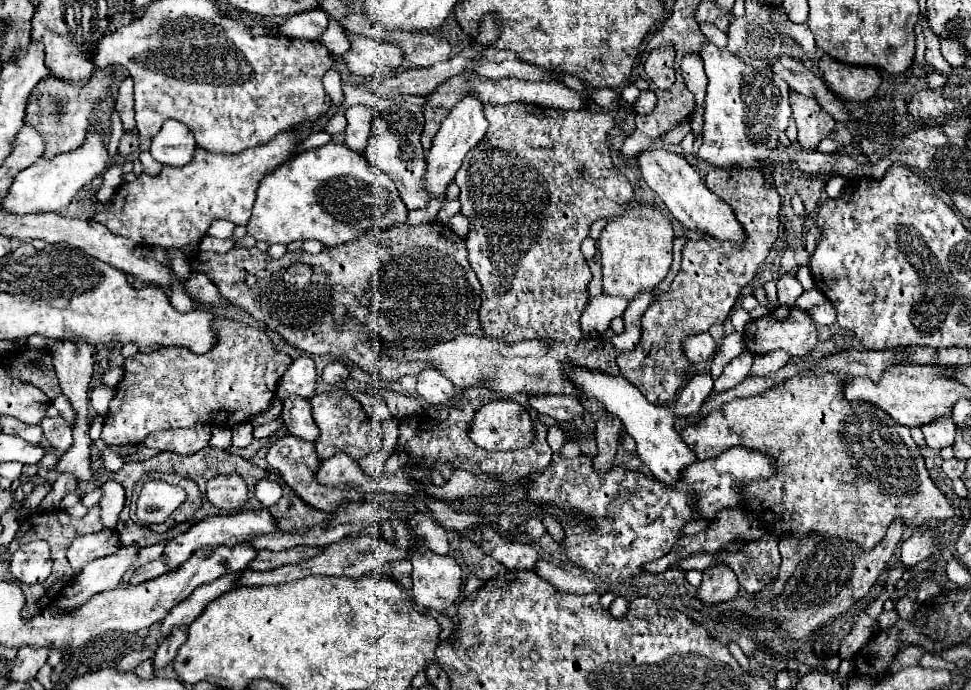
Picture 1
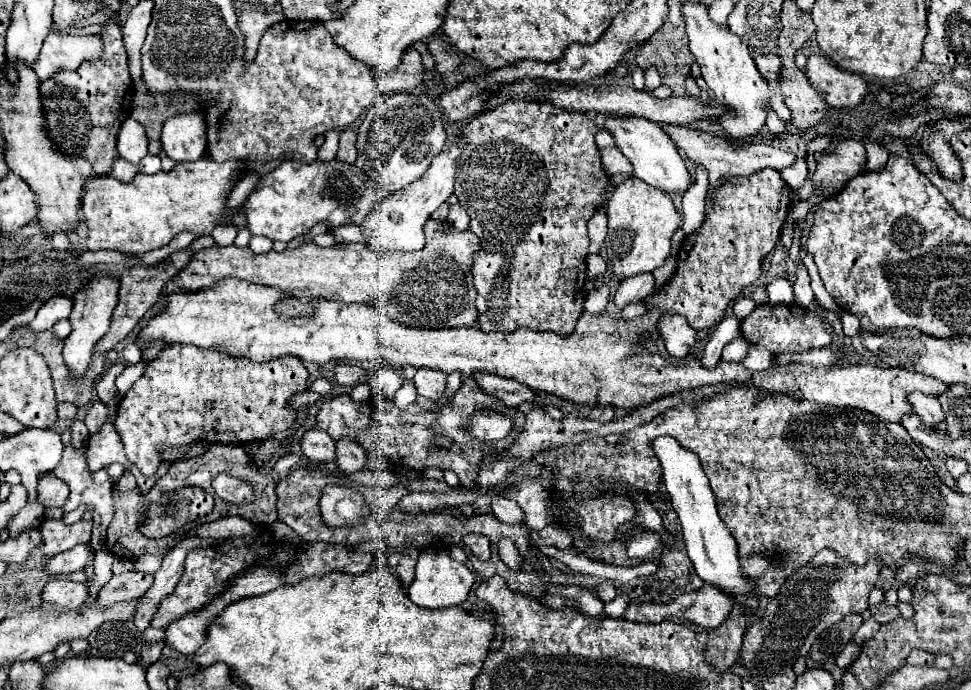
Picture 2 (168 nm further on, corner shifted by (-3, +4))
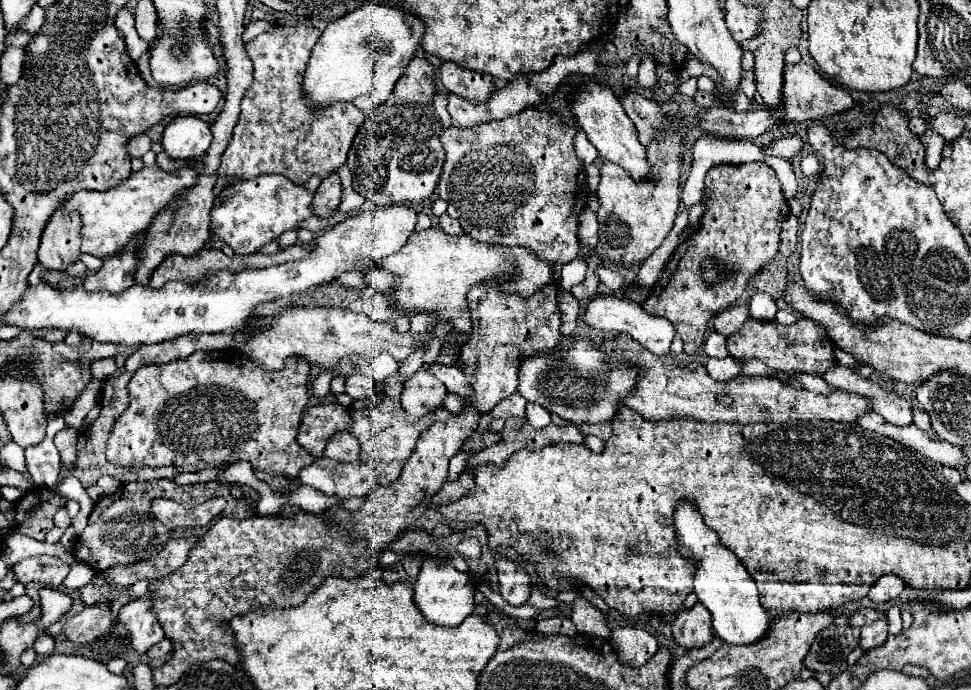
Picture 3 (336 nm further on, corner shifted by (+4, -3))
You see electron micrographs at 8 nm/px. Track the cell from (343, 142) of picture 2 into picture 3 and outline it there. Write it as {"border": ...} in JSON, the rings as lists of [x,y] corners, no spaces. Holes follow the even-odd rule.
{"border":[[[332,171],[318,187],[318,191],[314,193],[314,213],[318,217],[330,217],[332,211],[338,207],[340,203],[340,195],[342,195],[342,189],[340,189],[340,177],[336,171]]]}

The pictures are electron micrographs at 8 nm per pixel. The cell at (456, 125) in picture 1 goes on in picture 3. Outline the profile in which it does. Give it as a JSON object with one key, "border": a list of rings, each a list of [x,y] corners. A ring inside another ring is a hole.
{"border":[[[408,205],[376,207],[374,211],[354,215],[338,223],[334,229],[322,233],[314,241],[314,249],[308,259],[290,261],[290,263],[282,263],[282,265],[274,265],[274,267],[258,269],[258,271],[256,269],[242,271],[242,273],[220,271],[216,275],[210,275],[210,279],[204,285],[168,283],[162,289],[132,285],[130,289],[118,295],[112,295],[108,291],[88,293],[82,287],[68,287],[64,291],[56,291],[48,283],[40,283],[36,289],[28,287],[24,293],[24,299],[6,313],[6,325],[18,325],[18,327],[28,327],[28,329],[56,327],[56,329],[64,329],[66,333],[76,331],[96,341],[110,341],[124,347],[138,347],[142,343],[158,343],[158,341],[166,341],[166,339],[180,337],[186,333],[234,333],[244,327],[244,323],[252,317],[252,309],[258,303],[274,301],[280,297],[288,297],[290,293],[298,293],[298,291],[318,287],[322,283],[330,283],[344,271],[368,271],[370,267],[378,265],[384,257],[398,253],[402,247],[406,247],[408,237],[414,233],[416,221],[418,221],[418,211]]]}

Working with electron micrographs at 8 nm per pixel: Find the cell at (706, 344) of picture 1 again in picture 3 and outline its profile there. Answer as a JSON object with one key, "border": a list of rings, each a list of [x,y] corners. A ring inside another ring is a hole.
{"border":[[[596,297],[594,301],[590,301],[586,305],[586,313],[584,313],[584,321],[596,329],[602,331],[618,331],[618,333],[628,333],[630,337],[634,337],[642,347],[646,347],[650,353],[664,357],[670,351],[672,339],[676,335],[674,325],[670,325],[670,321],[666,317],[654,317],[648,315],[640,303],[630,301],[630,299],[618,299],[618,297]]]}

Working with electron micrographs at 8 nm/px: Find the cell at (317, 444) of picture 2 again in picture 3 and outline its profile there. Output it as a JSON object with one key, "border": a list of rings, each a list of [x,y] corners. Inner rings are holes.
{"border":[[[328,457],[316,459],[298,475],[300,483],[320,489],[326,495],[356,497],[368,495],[378,485],[378,473],[368,463],[336,463]]]}

